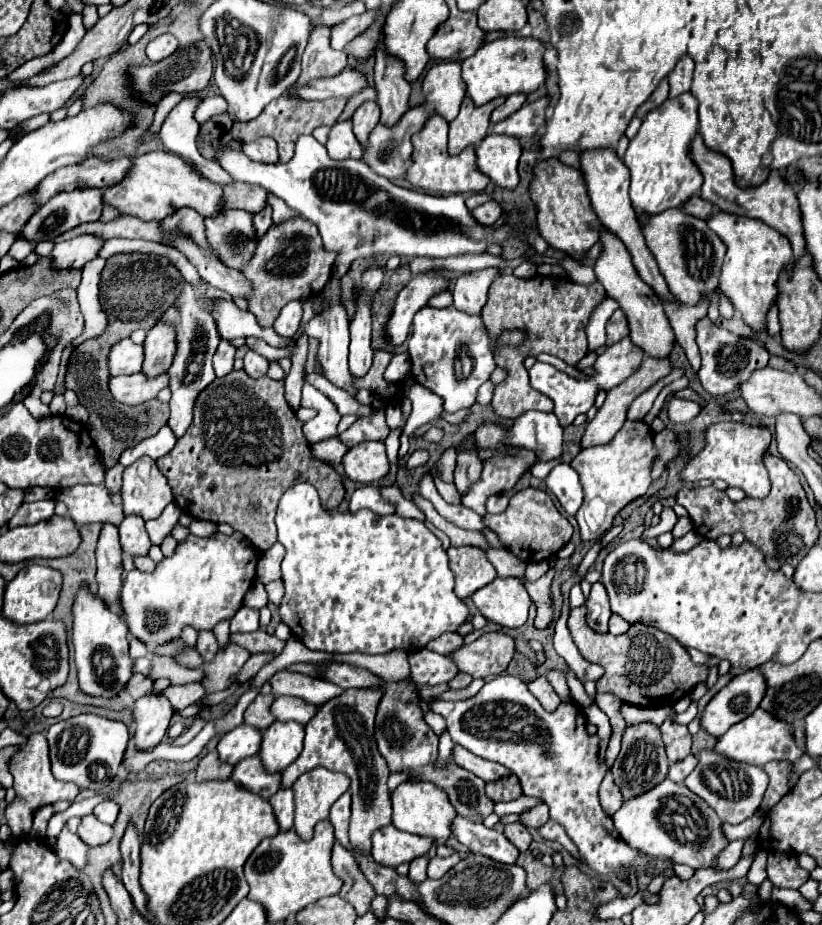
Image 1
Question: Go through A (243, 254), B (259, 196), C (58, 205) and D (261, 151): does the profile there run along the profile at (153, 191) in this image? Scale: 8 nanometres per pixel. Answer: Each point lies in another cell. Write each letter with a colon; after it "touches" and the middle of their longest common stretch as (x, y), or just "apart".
A: touches (216, 214)
B: touches (223, 196)
C: touches (103, 197)
D: apart

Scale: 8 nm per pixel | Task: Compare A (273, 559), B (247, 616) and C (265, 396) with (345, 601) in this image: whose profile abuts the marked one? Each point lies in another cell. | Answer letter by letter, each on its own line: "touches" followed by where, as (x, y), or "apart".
A: touches (282, 558)
B: apart
C: touches (287, 490)

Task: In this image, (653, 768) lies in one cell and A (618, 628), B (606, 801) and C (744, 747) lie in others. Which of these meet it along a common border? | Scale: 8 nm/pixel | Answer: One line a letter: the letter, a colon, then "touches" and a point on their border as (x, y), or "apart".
A: apart
B: touches (616, 785)
C: apart

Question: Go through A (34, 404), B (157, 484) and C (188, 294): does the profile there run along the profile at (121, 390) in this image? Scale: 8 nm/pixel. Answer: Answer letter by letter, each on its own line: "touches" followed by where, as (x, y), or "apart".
A: apart
B: apart
C: touches (168, 379)

